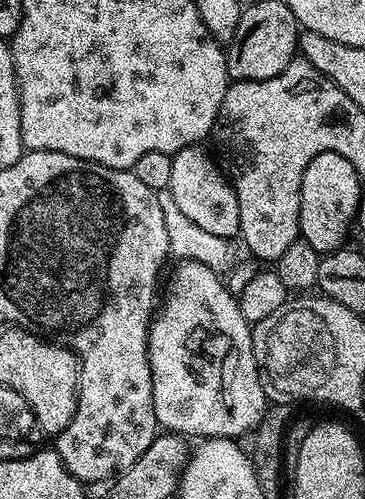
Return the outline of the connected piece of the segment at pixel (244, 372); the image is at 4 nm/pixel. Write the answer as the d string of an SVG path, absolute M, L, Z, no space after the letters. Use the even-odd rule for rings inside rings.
M182 260L177 265L170 274L170 283L167 286L165 283L160 305L150 320L148 356L156 420L163 431L194 437L194 440L236 439L258 427L268 405L258 375L251 323L240 312L237 297L230 293L229 285L218 279L221 278L219 271L199 262Z

